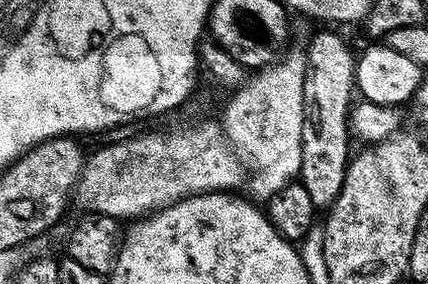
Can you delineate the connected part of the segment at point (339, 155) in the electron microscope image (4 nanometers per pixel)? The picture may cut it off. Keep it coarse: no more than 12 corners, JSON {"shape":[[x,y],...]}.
{"shape":[[334,32],[306,50],[299,181],[327,212],[346,180],[357,61]]}

